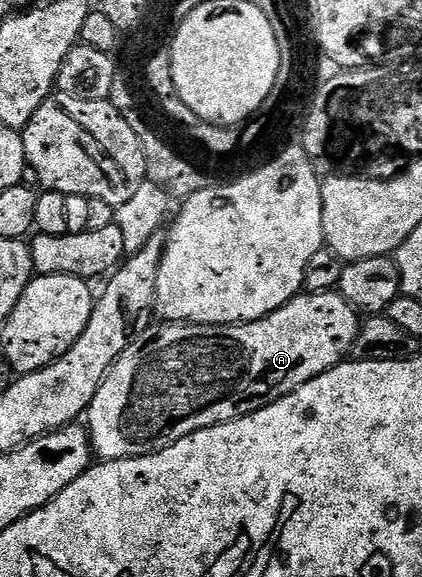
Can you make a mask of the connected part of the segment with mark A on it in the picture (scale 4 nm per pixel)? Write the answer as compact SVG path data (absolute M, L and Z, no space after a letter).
M302 292L293 298L283 308L271 312L266 318L260 318L254 322L238 322L236 326L190 326L184 322L162 321L161 326L149 326L141 335L134 337L129 347L118 356L113 367L107 372L99 392L95 392L95 400L91 400L87 411L87 429L93 443L93 451L98 459L114 462L124 458L138 458L159 452L187 436L191 436L197 430L218 426L224 422L230 422L236 418L242 418L248 414L259 412L271 404L275 404L283 396L298 390L307 380L327 372L333 366L346 361L350 357L357 334L361 330L358 311L353 309L352 304L342 298L340 293L311 294Z

